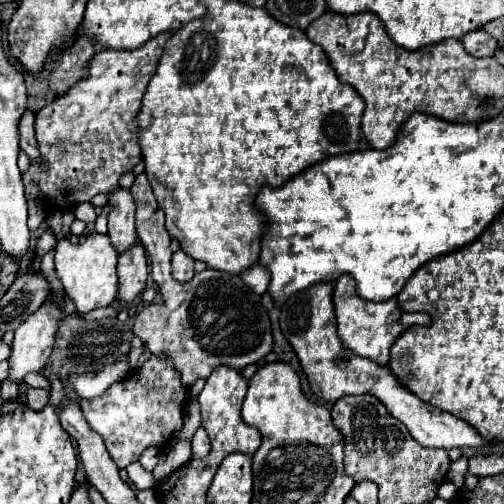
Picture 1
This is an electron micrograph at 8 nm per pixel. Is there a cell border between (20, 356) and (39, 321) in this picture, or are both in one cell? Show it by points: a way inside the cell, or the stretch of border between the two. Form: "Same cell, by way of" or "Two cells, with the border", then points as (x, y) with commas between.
Same cell, by way of (28, 339)

